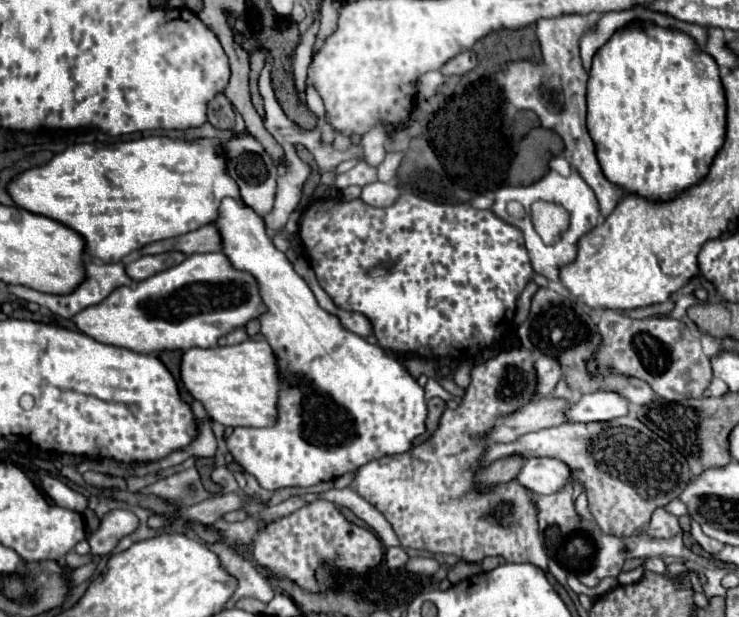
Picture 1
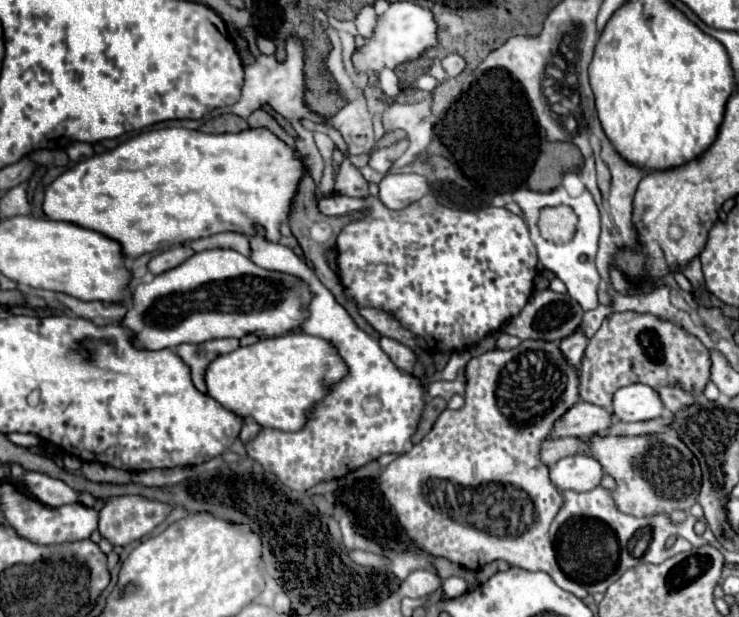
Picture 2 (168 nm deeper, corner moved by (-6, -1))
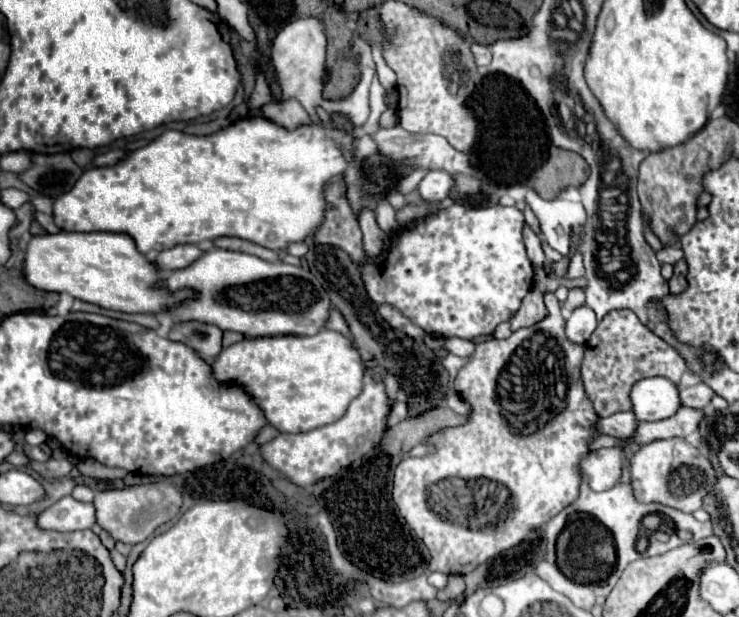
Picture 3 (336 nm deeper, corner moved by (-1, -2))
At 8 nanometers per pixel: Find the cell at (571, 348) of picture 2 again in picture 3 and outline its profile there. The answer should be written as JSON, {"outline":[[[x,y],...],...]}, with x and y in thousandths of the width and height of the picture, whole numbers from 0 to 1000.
{"outline":[[[783,498],[775,504],[775,511],[767,517],[767,527],[765,527],[765,540],[767,540],[767,549],[773,556],[781,556],[781,559],[789,559],[800,540],[805,536],[808,530],[808,517],[805,517],[805,507],[800,507],[800,501],[794,498]]]}

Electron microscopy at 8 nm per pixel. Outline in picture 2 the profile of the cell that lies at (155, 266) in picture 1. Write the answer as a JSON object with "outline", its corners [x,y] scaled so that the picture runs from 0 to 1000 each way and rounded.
{"outline":[[[238,399],[238,402],[233,402],[233,405],[225,405],[225,408],[211,412],[211,415],[203,421],[200,438],[208,441],[208,444],[219,444],[219,441],[225,441],[225,438],[230,438],[230,434],[238,434],[241,428],[246,428],[249,421],[254,421],[260,412],[263,412],[260,402],[254,402],[254,399]]]}

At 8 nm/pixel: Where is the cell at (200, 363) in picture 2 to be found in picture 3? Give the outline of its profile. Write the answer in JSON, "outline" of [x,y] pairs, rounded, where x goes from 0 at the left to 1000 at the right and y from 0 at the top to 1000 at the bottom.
{"outline":[[[267,520],[237,527],[229,536],[229,549],[258,562],[277,588],[288,588],[302,566],[302,536],[291,527],[275,527]]]}

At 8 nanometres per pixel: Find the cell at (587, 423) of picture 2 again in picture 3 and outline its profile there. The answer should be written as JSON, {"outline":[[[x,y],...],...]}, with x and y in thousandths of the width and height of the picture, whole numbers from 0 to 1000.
{"outline":[[[840,666],[840,669],[829,669],[824,676],[811,676],[805,692],[811,702],[819,705],[832,705],[832,708],[854,708],[859,699],[859,673],[854,666]]]}

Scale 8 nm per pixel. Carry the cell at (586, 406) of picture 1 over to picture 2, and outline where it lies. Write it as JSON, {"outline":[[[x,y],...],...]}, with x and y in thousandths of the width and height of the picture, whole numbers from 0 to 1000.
{"outline":[[[853,622],[831,639],[828,674],[844,684],[869,684],[896,674],[899,655],[893,639],[874,622]]]}

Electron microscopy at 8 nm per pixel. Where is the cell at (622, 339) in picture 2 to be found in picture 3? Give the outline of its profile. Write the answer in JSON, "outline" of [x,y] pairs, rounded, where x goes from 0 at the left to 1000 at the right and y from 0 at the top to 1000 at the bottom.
{"outline":[[[832,501],[816,514],[797,553],[792,556],[792,579],[786,592],[786,618],[794,643],[800,647],[805,669],[821,676],[835,666],[851,666],[854,653],[846,650],[846,640],[854,634],[854,624],[870,611],[903,611],[919,624],[922,608],[930,601],[927,582],[903,559],[894,546],[881,540],[854,501]]]}

